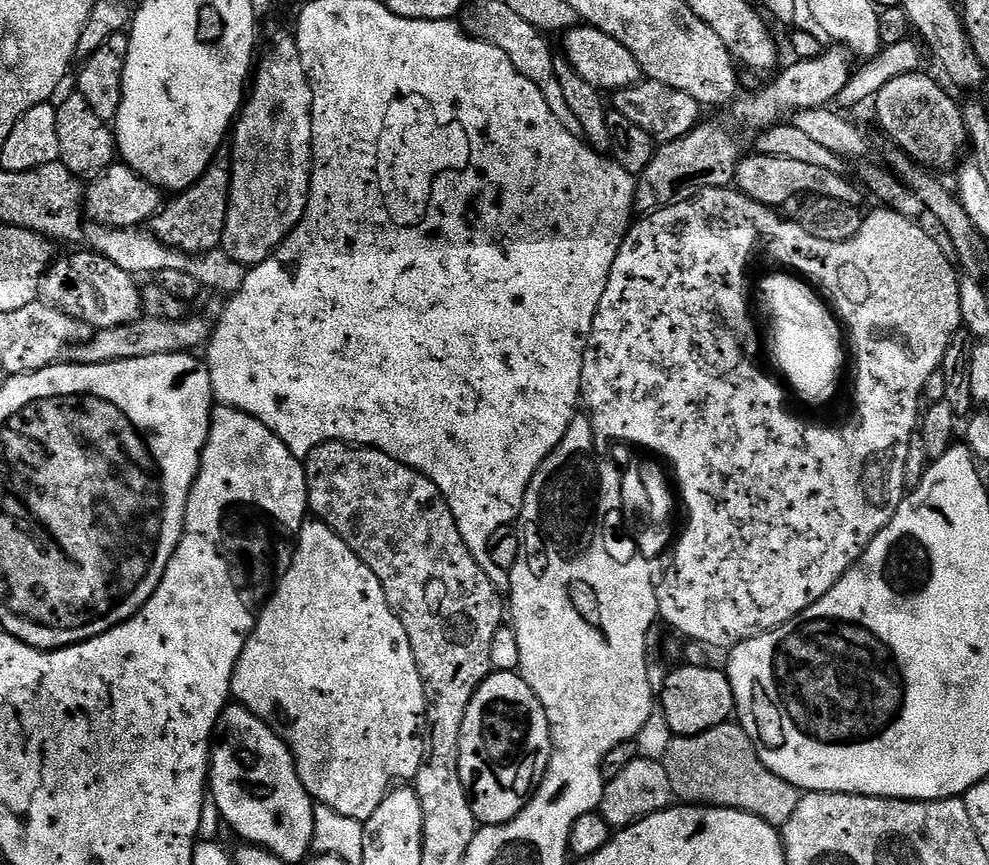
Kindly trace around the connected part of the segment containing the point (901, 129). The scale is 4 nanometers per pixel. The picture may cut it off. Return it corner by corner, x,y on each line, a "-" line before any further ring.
919,71
894,78
875,96
876,120
888,131
897,149
911,156
917,164
929,169
957,167
960,147
969,143
961,105
948,97
940,84
935,84

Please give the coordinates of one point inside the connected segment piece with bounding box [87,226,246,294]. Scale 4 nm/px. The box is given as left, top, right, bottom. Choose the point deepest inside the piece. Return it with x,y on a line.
135,250

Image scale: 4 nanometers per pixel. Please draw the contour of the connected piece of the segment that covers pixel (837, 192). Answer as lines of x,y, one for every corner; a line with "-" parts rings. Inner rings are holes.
745,155
736,167
734,184
741,194
750,197
754,202
773,206
772,204
784,204
803,192
813,192
812,196
816,198
824,197
855,206
862,205
865,193
847,175
830,174
830,170
821,170
819,166
809,166
803,162
789,162
786,158
751,155

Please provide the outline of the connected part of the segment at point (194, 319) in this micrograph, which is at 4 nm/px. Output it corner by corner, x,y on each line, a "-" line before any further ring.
184,314
178,320
163,320
162,318
150,318
141,315
140,319
129,324
95,329
89,340
70,346
63,352
62,356
70,364
98,366
99,364
109,364
130,358
154,358
158,354
195,353
207,345
213,332
213,325
207,324
200,316

